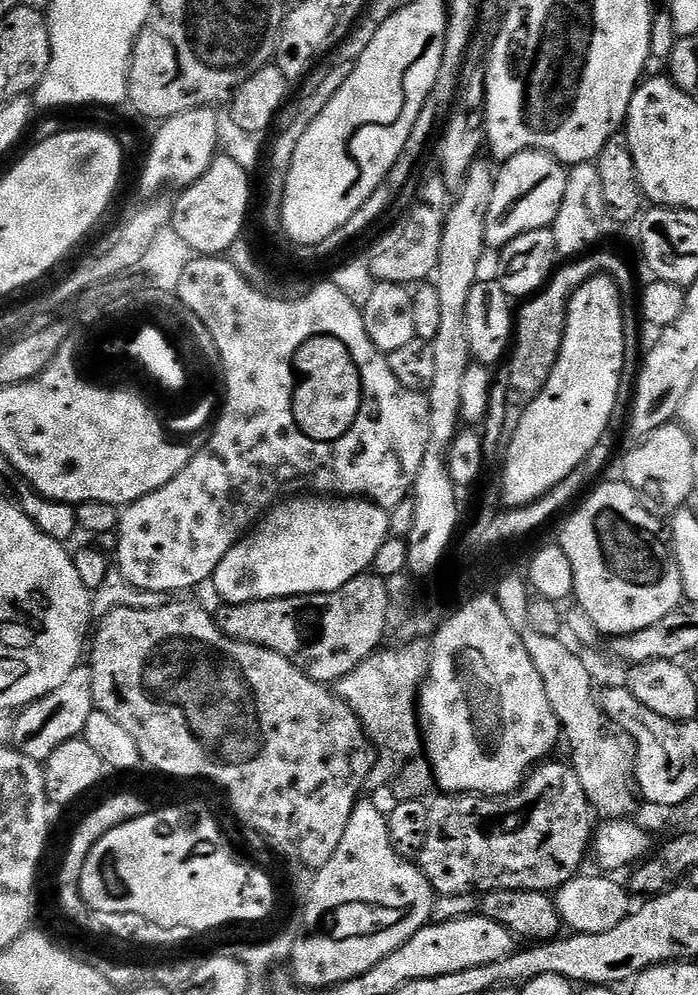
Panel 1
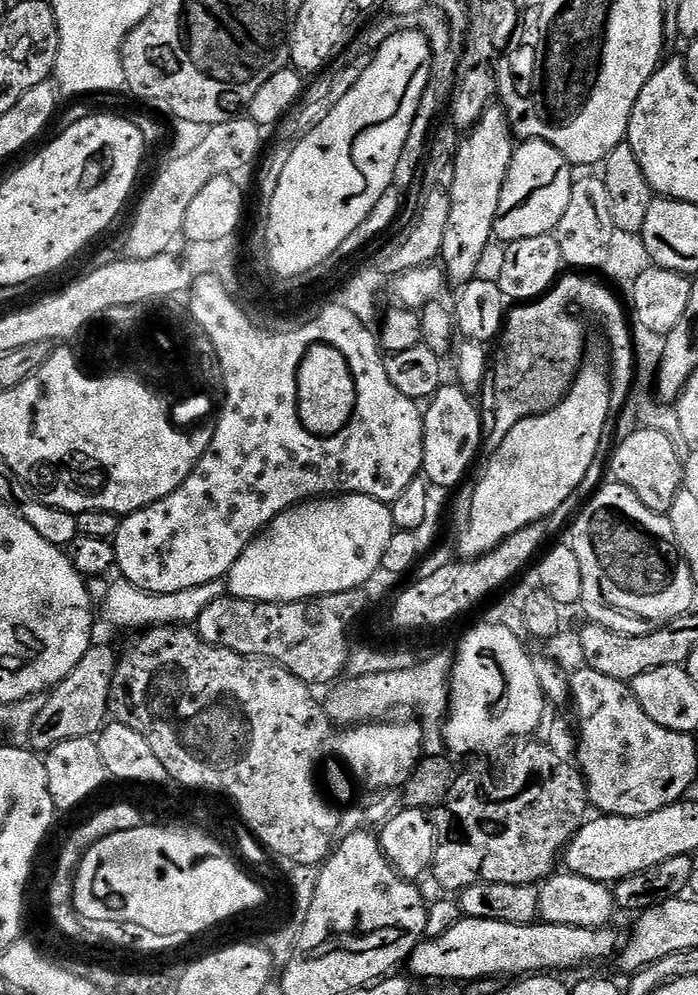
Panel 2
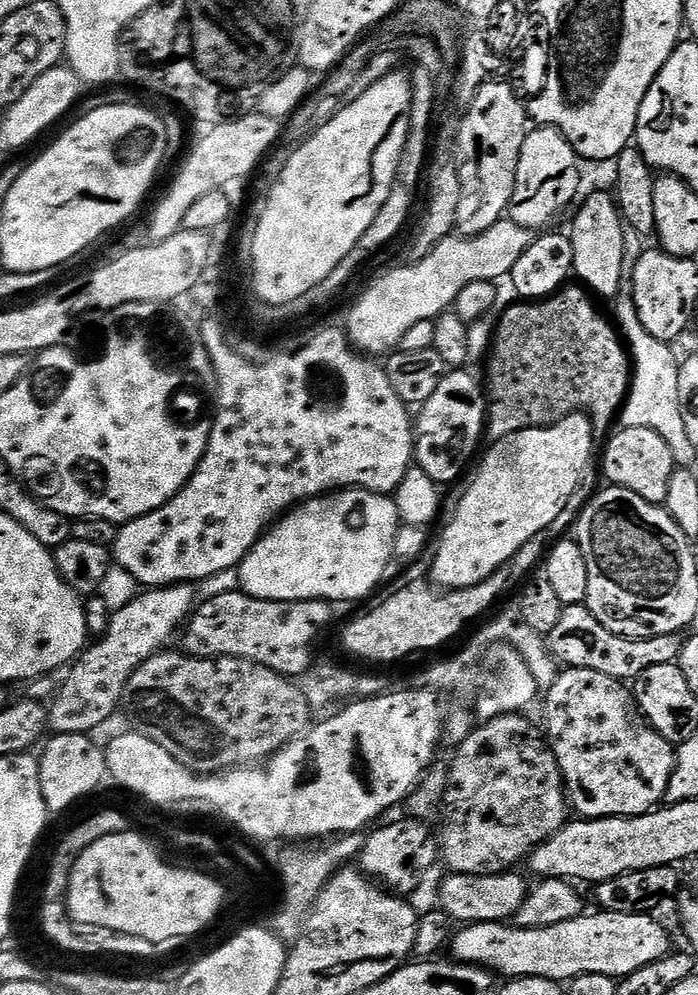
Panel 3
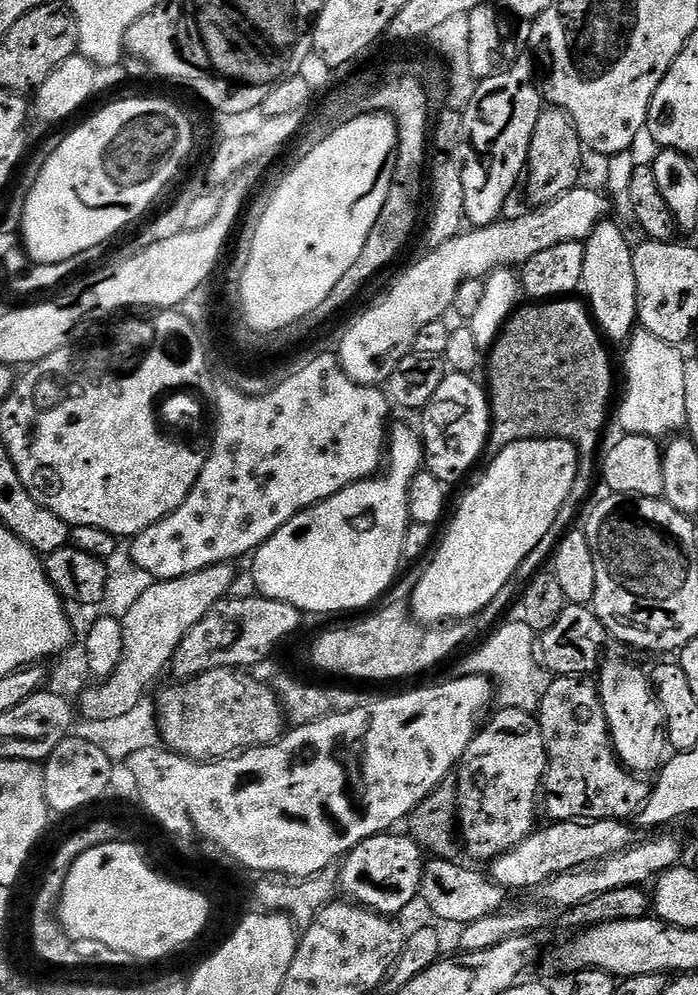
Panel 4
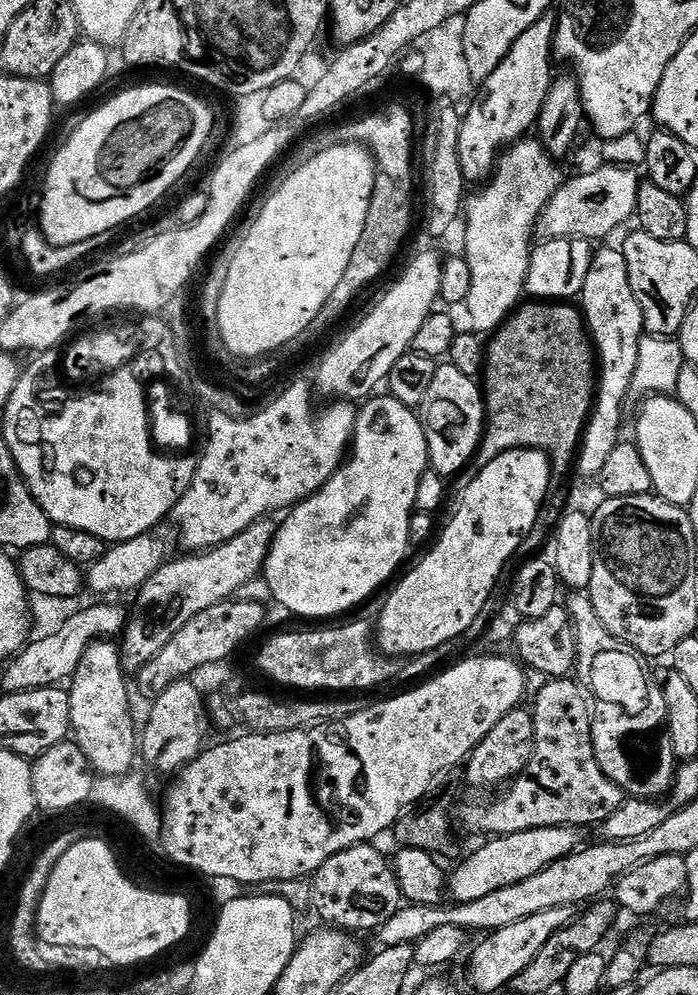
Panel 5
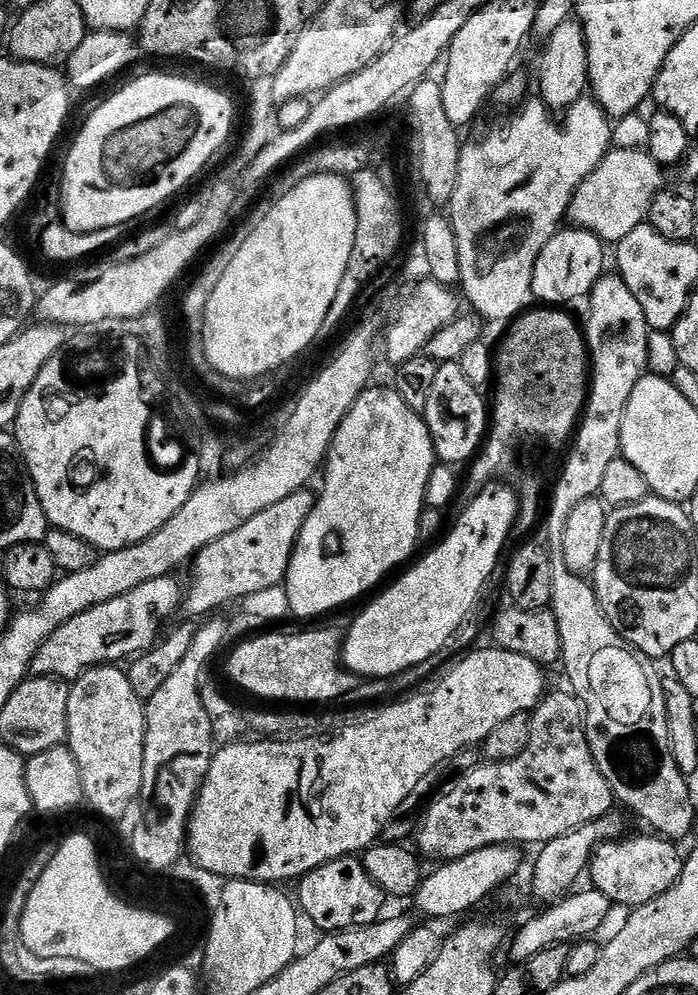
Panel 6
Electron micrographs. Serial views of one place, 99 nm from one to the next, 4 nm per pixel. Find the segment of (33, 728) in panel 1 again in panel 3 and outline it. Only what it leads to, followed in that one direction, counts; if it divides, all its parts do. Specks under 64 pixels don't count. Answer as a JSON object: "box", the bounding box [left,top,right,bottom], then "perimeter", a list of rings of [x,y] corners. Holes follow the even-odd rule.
{"box":[47,584,197,734],"perimeter":[[[174,584],[166,588],[153,588],[141,591],[135,595],[128,605],[122,605],[111,613],[108,630],[99,637],[100,640],[89,643],[78,659],[67,669],[68,677],[63,678],[59,691],[51,701],[48,708],[47,727],[56,734],[85,734],[95,733],[95,728],[100,728],[116,712],[116,707],[121,707],[124,698],[124,688],[132,672],[142,666],[155,654],[165,647],[164,644],[172,636],[178,624],[183,625],[189,619],[194,605],[197,603],[197,589],[192,584]]]}

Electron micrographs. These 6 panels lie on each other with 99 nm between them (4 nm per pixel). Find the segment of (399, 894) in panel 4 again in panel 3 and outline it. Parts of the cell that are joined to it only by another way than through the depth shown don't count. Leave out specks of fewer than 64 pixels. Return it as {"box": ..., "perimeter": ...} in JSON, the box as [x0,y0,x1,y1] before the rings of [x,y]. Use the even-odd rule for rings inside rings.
{"box":[358,819,438,894],"perimeter":[[[403,819],[396,820],[393,824],[388,824],[385,828],[378,829],[377,832],[369,831],[367,833],[369,836],[363,841],[363,848],[361,848],[358,855],[359,871],[373,881],[379,882],[387,891],[393,894],[408,894],[404,892],[414,891],[419,886],[420,879],[431,870],[432,863],[435,860],[437,863],[438,860],[438,840],[434,832],[428,829],[431,827],[422,820]]]}

